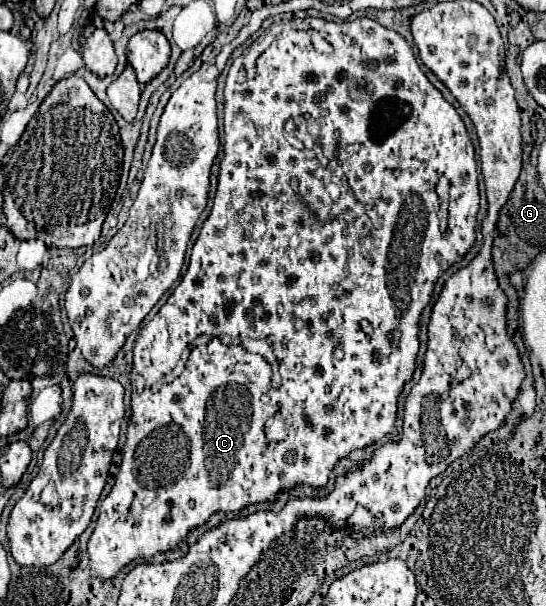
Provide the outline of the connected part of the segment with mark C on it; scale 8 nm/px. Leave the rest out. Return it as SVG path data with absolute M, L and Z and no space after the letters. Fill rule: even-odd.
M305 18L297 22L297 26L293 20L271 42L271 46L257 58L255 68L257 68L255 76L247 78L243 70L243 56L237 56L229 68L225 90L223 90L225 146L223 146L223 160L219 164L219 186L217 186L217 194L213 200L213 210L209 218L203 222L203 228L193 246L185 276L181 278L179 286L173 290L169 300L153 316L153 320L143 326L135 342L135 348L133 348L131 376L133 376L133 382L137 380L137 374L143 376L143 386L135 388L131 394L131 420L127 422L127 442L123 448L121 470L115 478L115 486L111 488L109 496L101 502L99 518L97 518L95 530L87 544L91 576L103 582L111 582L127 564L131 564L137 558L153 558L159 552L169 552L177 548L177 544L185 540L193 528L203 526L209 520L209 516L215 512L237 514L249 504L259 504L265 500L271 502L279 496L279 492L291 490L295 486L325 488L329 474L333 472L335 464L341 458L345 458L349 452L357 448L363 450L375 444L377 440L381 440L383 436L391 434L395 428L395 420L397 420L397 398L403 392L405 382L411 380L415 372L415 360L419 352L417 334L419 334L421 312L431 300L437 278L449 266L461 262L465 254L469 252L469 248L475 244L475 224L477 224L477 212L479 212L475 148L471 144L471 138L467 136L461 116L451 104L447 104L441 92L421 72L417 58L413 54L413 48L407 44L403 36L399 36L395 30L381 26L379 22L371 18L355 18L355 20ZM321 110L329 114L323 118L327 120L327 138L339 138L339 166L341 162L345 162L343 156L349 156L349 162L351 162L351 156L353 158L359 156L357 158L359 170L365 170L365 180L373 180L373 194L379 194L381 228L379 232L375 232L375 236L363 239L362 242L361 234L355 230L355 222L347 214L345 206L339 200L333 202L325 190L325 180L327 176L333 174L333 166L329 164L327 168L323 168L319 164L319 158L309 160L297 144L295 146L291 144L289 140L291 136L285 132L285 124L301 122L303 112L305 114L309 112L311 118L321 118ZM255 322L259 322L259 326L271 326L271 334L275 334L275 346L272 347L263 341L263 338L255 340L255 338L245 336L241 338L241 342L235 340L235 330L251 330ZM363 322L369 322L371 334L363 332L363 326L361 326ZM133 504L135 504L137 516L131 514Z

